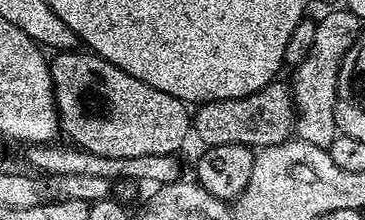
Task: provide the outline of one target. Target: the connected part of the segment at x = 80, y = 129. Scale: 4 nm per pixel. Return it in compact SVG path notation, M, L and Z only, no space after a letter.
M76 49L74 51L64 51L56 54L50 60L51 65L51 80L55 86L55 107L59 111L59 125L64 136L68 135L70 142L74 146L100 155L106 159L126 159L128 161L136 161L138 159L153 159L156 157L171 157L176 154L175 150L186 141L192 134L192 112L189 110L188 104L183 100L173 97L169 93L161 93L161 89L153 89L153 85L145 85L145 81L141 81L137 77L133 77L129 73L125 73L117 65L113 65L109 61L105 61L100 55L94 53L86 53L82 55L82 50Z

